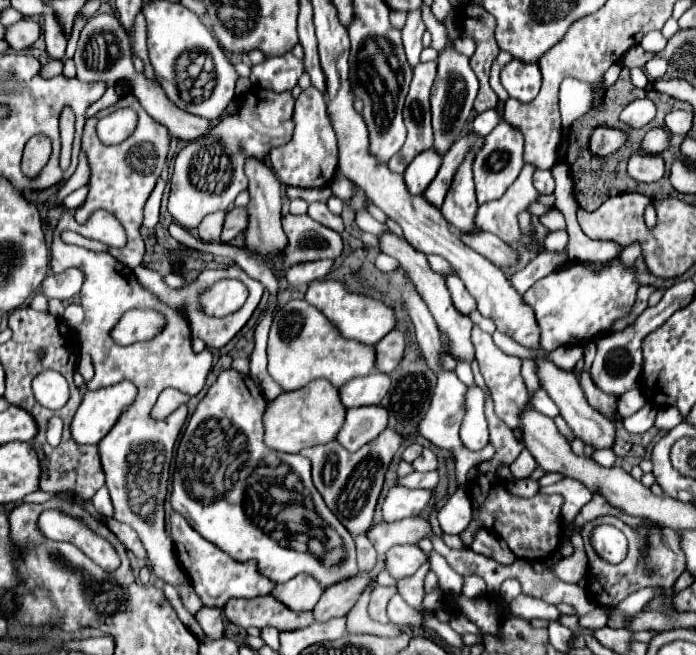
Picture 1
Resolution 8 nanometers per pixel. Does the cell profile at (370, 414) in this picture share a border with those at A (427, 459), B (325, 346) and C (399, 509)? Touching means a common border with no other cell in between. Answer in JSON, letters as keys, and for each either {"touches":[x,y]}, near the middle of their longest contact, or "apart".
{"A":"apart","B":"apart","C":"apart"}

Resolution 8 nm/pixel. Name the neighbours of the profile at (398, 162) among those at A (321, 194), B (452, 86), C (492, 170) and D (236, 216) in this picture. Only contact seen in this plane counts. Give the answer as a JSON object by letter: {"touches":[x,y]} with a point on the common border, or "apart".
{"A":"apart","B":{"touches":[430,105]},"C":"apart","D":"apart"}

